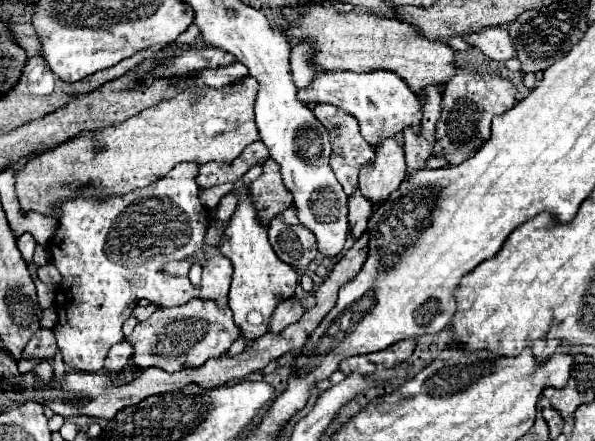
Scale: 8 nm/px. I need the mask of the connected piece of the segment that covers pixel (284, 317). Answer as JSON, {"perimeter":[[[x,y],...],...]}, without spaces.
{"perimeter":[[[288,299],[288,301],[282,301],[272,319],[270,319],[270,333],[280,333],[284,331],[288,325],[296,323],[300,317],[304,315],[304,307],[300,305],[298,299]]]}

